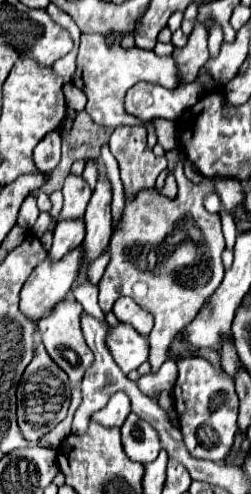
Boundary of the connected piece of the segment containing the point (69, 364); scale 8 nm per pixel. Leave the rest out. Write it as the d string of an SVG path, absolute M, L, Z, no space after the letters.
M61 300L47 316L39 318L39 322L37 322L37 328L41 332L41 340L45 344L47 354L69 376L71 384L81 382L85 370L91 366L91 360L93 360L91 350L87 348L83 332L81 332L81 326L79 326L79 314L81 312L83 312L83 308L81 308L79 302L75 302L75 300Z

